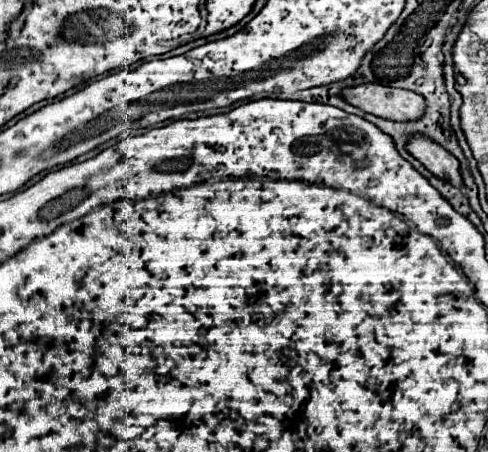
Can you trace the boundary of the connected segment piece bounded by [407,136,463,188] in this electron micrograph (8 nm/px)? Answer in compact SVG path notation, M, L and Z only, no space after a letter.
M415 136L409 140L407 150L437 178L443 178L455 188L463 188L463 178L459 172L459 160L441 148L437 142L425 136Z

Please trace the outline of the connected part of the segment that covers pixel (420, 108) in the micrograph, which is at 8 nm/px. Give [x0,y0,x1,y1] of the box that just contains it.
[343,84,425,122]

